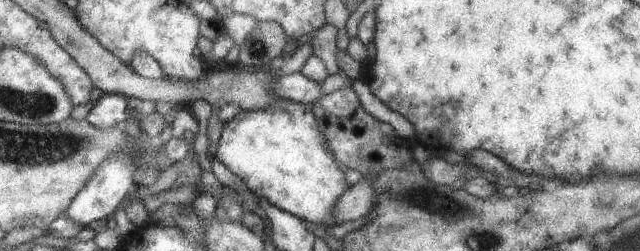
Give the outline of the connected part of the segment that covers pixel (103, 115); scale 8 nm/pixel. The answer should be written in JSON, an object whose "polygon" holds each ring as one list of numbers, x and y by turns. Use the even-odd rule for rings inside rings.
{"polygon":[[106,93,98,101,92,103,84,119,99,129,123,124,127,99,121,94]]}

